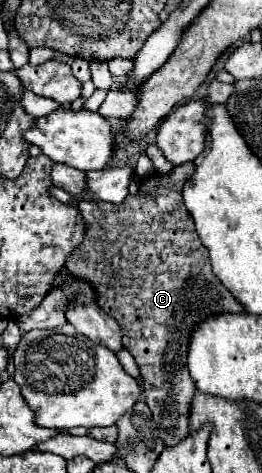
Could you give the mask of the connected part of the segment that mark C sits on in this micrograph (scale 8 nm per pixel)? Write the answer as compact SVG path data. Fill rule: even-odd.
M185 162L175 166L169 176L151 174L139 180L137 196L127 196L121 204L107 202L77 202L77 208L85 222L85 238L73 254L69 254L65 266L69 276L89 282L97 290L97 304L109 316L117 320L123 330L123 346L133 354L141 368L141 384L145 394L145 404L149 406L153 420L159 430L159 438L165 446L177 446L177 442L187 438L189 432L189 408L195 394L195 384L187 370L187 340L195 324L211 314L221 312L243 312L241 302L229 294L221 280L213 274L207 248L201 244L193 218L183 204L183 184L193 174L193 164Z

